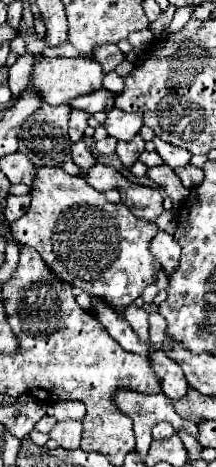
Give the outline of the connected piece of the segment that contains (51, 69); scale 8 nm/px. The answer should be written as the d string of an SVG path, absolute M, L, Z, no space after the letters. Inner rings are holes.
M46 37L42 39L31 39L27 41L25 53L31 55L33 61L33 75L31 81L27 85L27 89L31 91L39 91L39 97L49 103L49 105L57 105L57 103L69 103L71 99L75 99L77 95L85 95L91 93L91 89L101 89L101 81L103 81L103 69L99 67L99 63L95 59L65 59L65 57L57 57L57 59L49 59L43 55Z

